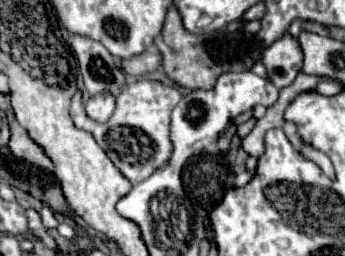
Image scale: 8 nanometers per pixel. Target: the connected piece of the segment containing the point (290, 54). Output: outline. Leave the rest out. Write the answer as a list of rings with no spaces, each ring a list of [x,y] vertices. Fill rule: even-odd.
[[[289,33],[285,37],[277,39],[271,47],[267,47],[263,51],[263,65],[267,69],[267,79],[277,89],[291,85],[303,65],[303,53],[301,53],[299,43],[295,39],[291,39]]]

